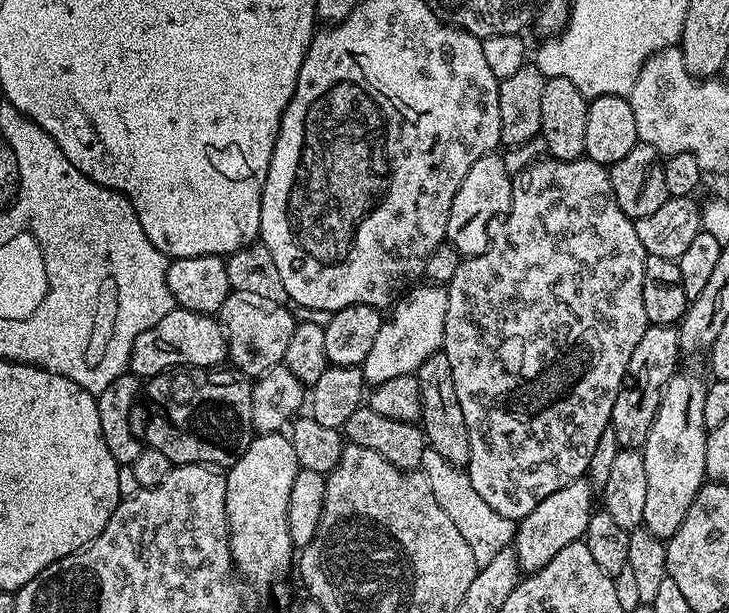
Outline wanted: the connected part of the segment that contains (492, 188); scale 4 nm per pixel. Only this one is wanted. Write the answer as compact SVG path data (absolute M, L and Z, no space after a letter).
M500 154L483 156L478 158L478 162L474 162L474 166L470 166L470 174L462 178L462 186L458 186L458 194L454 194L450 218L446 222L447 243L451 244L461 257L477 256L487 250L494 221L503 217L512 204L513 179L513 173L508 173Z

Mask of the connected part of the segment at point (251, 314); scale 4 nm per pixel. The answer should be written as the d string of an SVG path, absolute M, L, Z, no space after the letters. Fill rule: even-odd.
M231 292L222 302L218 319L224 326L228 338L227 359L232 360L231 367L243 372L249 378L260 376L266 370L277 367L286 354L286 345L294 334L298 320L292 317L293 309L287 303L270 302L245 292ZM289 308L289 309L288 309Z

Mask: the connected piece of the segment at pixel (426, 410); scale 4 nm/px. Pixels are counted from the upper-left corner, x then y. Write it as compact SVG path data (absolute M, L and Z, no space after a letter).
M443 350L438 351L426 358L414 375L418 378L418 390L422 390L420 420L427 447L438 450L438 454L456 468L464 468L470 458L470 434L466 430L466 418L462 418L462 406L458 406L458 394L454 391L454 370L450 370L450 358L446 358Z

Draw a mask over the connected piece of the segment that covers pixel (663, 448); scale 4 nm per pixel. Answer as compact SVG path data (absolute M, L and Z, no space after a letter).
M684 370L677 371L664 388L658 414L654 418L654 426L642 449L646 462L646 507L642 510L643 527L659 538L674 535L678 526L682 526L682 518L686 518L686 510L690 510L698 490L706 482L704 471L706 470L706 442L709 429L705 428L702 422L702 402L706 402L705 387L706 380L702 377L695 376L692 372L684 372Z

